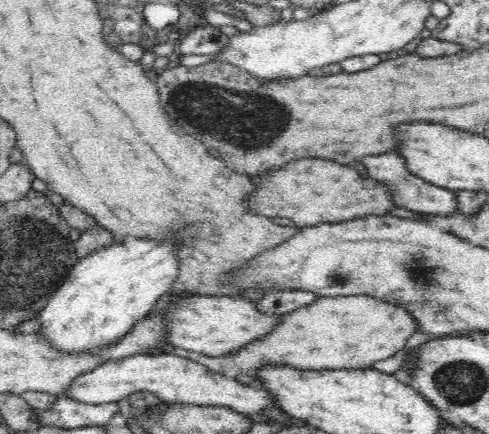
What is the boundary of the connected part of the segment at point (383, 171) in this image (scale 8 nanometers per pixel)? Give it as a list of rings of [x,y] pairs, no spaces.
[[[389,152],[389,154],[381,154],[381,156],[367,156],[359,162],[367,169],[369,177],[383,183],[389,189],[396,207],[408,208],[425,215],[440,214],[441,216],[449,216],[458,210],[457,196],[453,191],[427,183],[421,177],[413,175],[407,168],[405,158],[397,152]]]

